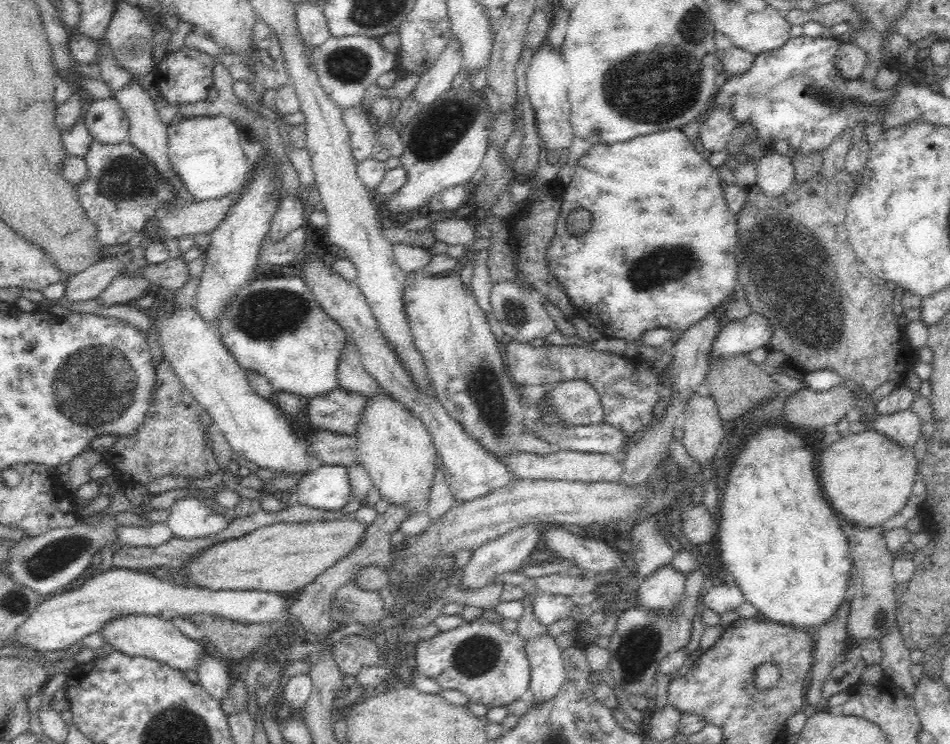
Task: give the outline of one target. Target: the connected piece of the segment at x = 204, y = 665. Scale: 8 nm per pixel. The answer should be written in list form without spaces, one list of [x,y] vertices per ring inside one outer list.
[[[206,652],[202,662],[196,666],[197,682],[217,701],[228,694],[232,683],[227,674],[227,663],[227,660],[212,657]]]

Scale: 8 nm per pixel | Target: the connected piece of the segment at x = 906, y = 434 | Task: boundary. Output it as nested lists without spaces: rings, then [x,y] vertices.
[[[911,408],[907,410],[877,416],[877,420],[872,424],[872,429],[902,446],[913,447],[920,438],[920,427],[924,424]]]

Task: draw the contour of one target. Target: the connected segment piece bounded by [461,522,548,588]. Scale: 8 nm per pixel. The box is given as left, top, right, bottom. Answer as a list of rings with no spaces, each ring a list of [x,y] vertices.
[[[532,522],[524,524],[516,530],[504,532],[503,535],[498,536],[494,540],[488,540],[487,544],[476,547],[473,551],[469,562],[462,567],[463,573],[461,576],[462,588],[487,588],[487,585],[502,572],[510,572],[512,570],[518,571],[520,566],[527,560],[527,558],[536,551],[536,544],[540,536],[543,534],[544,526],[548,523]]]

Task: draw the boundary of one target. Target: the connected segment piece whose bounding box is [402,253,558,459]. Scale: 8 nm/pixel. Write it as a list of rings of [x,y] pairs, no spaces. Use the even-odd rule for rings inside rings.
[[[445,253],[432,255],[432,262],[426,268],[407,274],[407,284],[402,298],[414,347],[418,349],[426,363],[436,398],[440,400],[448,416],[459,422],[468,436],[479,441],[487,452],[497,459],[514,452],[545,455],[558,450],[526,427],[520,396],[507,372],[500,343],[491,332],[486,314],[478,306],[471,286],[465,288],[462,284],[460,266],[459,260]]]

